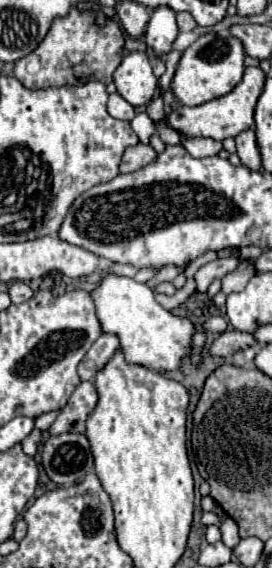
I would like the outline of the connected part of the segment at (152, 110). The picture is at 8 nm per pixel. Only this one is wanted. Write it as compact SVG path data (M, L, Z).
M156 97L156 99L146 107L146 115L152 119L154 125L166 123L166 113L164 113L164 109L162 109L162 97Z

